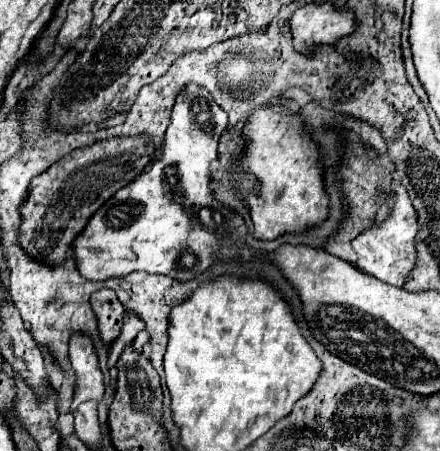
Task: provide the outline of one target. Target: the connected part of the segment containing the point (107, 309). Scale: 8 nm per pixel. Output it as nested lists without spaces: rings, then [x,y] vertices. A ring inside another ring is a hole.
[[[111,288],[95,290],[91,294],[91,306],[99,320],[99,334],[103,342],[113,342],[119,336],[125,318],[125,308],[119,302],[115,290]]]

